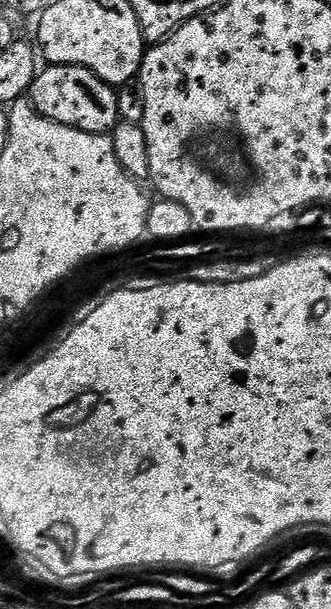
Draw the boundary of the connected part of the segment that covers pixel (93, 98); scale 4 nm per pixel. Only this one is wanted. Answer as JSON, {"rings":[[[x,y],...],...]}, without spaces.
{"rings":[[[49,65],[38,70],[27,99],[43,117],[83,133],[109,135],[119,122],[116,90],[86,67]]]}

